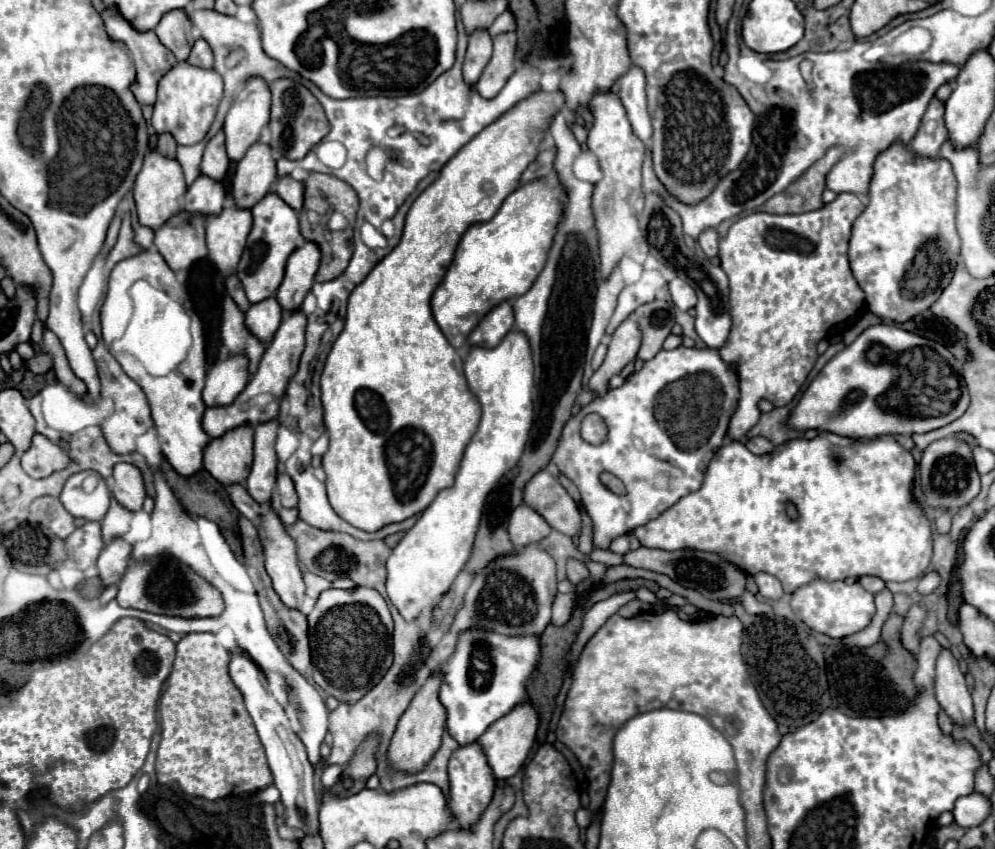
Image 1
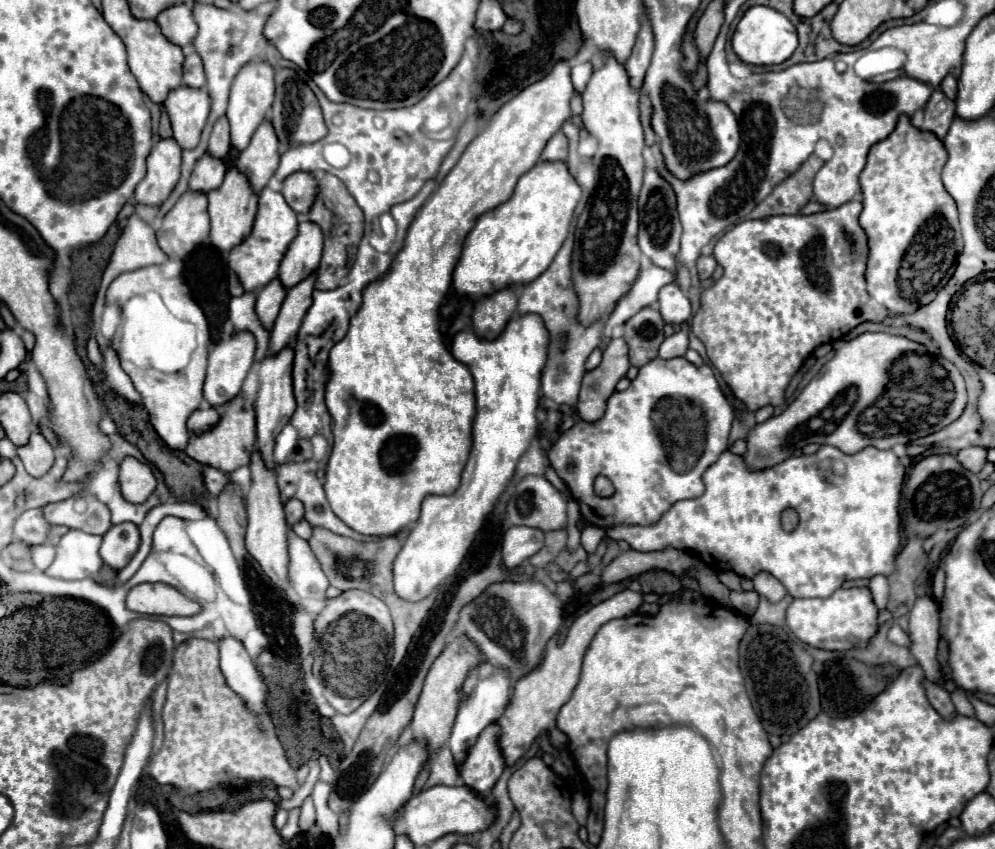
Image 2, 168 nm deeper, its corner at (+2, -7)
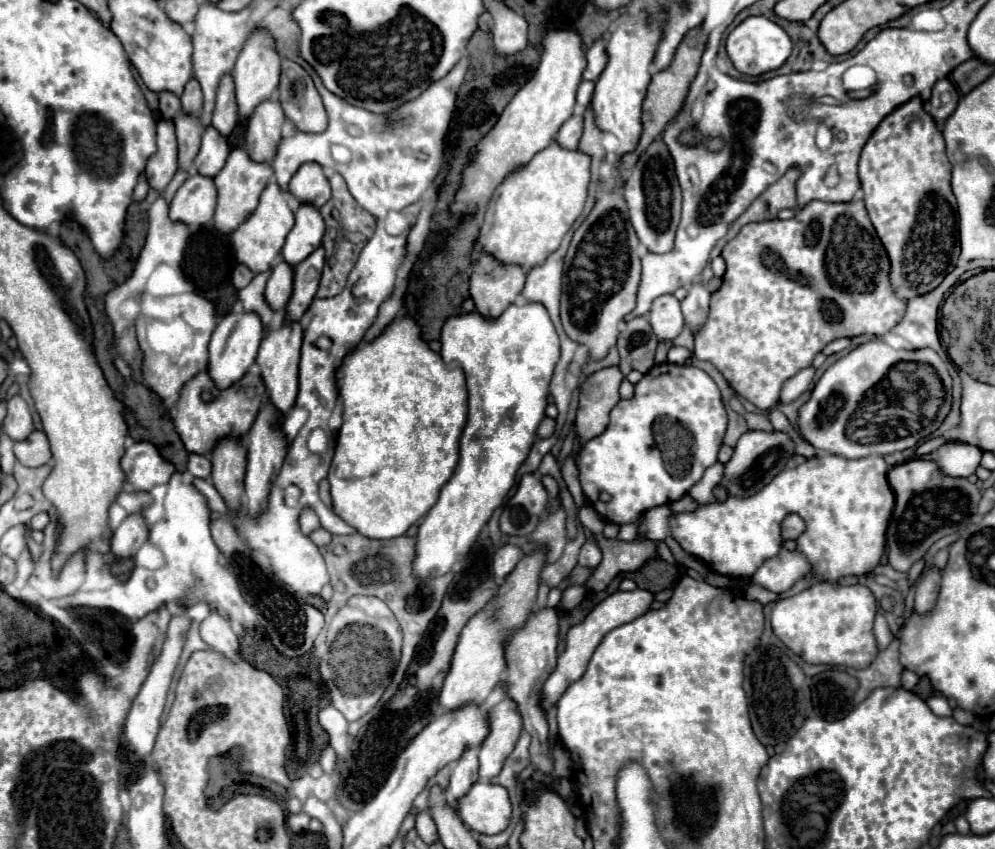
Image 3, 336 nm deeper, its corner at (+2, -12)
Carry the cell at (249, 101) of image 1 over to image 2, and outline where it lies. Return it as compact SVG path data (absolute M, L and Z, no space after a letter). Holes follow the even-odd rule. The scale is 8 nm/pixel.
M246 62L230 90L230 104L228 104L228 120L230 120L230 136L232 136L232 146L236 150L244 150L248 146L248 140L252 138L252 132L258 128L258 124L266 118L270 106L274 100L274 68L268 62Z

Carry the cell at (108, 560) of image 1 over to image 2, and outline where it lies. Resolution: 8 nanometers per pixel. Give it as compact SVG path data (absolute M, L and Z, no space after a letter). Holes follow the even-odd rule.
M122 522L122 524L112 526L104 534L104 542L100 546L100 556L110 568L122 570L132 560L138 546L140 546L138 526L132 522Z

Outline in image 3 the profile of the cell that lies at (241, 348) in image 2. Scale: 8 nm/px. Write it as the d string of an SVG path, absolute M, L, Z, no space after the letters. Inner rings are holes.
M230 313L218 323L208 347L210 349L208 375L212 377L218 389L232 387L236 381L240 381L240 377L244 377L244 373L248 373L248 369L256 361L256 353L258 353L262 337L264 337L264 329L258 315L254 313L238 313L238 315Z

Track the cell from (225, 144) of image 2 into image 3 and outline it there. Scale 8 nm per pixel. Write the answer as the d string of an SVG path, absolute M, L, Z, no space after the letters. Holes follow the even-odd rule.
M226 75L220 83L220 89L218 89L212 127L222 137L228 137L236 123L238 123L238 115L236 115L236 99L234 99L234 81L230 75Z

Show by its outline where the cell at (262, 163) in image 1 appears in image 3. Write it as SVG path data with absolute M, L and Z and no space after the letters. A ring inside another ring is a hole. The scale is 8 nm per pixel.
M264 101L256 107L246 129L246 151L256 163L272 163L276 145L282 141L284 111L278 101Z

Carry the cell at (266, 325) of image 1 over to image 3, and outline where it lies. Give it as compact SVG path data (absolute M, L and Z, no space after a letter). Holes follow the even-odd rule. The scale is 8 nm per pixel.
M280 261L272 273L270 273L270 279L266 283L266 303L270 305L272 311L280 311L286 307L290 295L292 295L292 275L294 275L294 269Z

